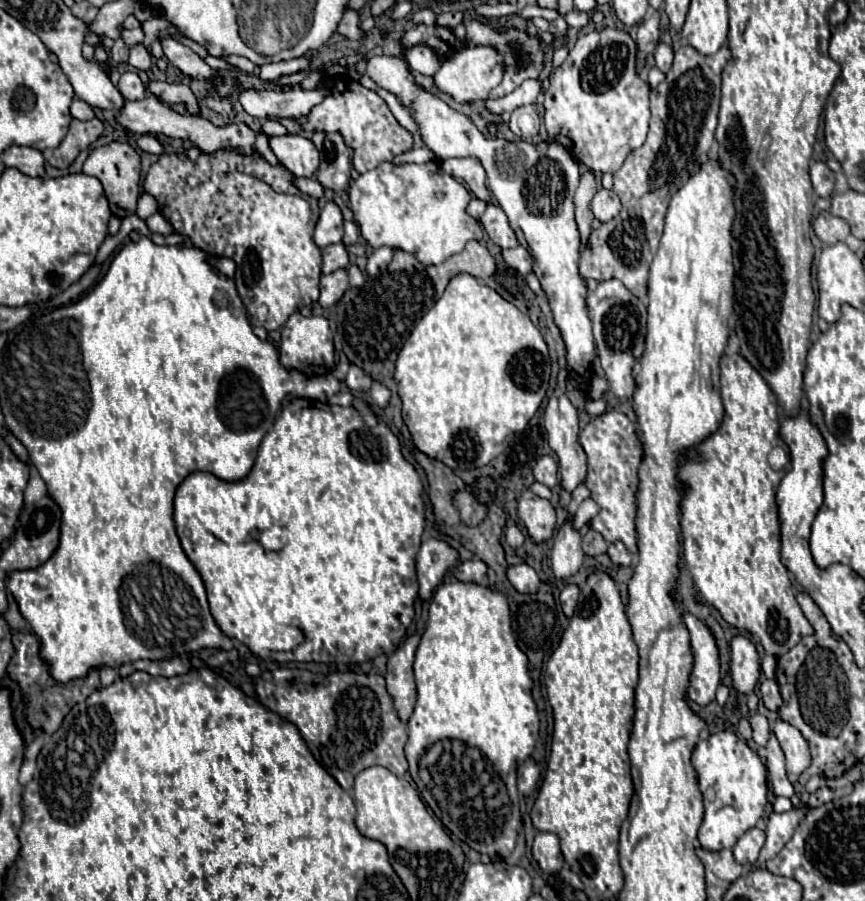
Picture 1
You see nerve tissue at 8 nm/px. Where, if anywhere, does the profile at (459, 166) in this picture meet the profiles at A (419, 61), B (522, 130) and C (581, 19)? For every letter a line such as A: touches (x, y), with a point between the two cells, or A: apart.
A: apart
B: apart
C: apart

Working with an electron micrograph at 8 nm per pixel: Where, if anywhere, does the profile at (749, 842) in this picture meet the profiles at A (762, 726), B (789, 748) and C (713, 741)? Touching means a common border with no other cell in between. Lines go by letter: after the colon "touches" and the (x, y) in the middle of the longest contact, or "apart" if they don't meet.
A: apart
B: apart
C: touches (742, 835)

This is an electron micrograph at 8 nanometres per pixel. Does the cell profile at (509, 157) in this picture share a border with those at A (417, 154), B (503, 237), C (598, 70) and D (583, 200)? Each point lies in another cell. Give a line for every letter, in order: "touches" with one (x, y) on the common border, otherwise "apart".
A: touches (430, 151)
B: touches (507, 220)
C: touches (566, 149)
D: touches (574, 214)

